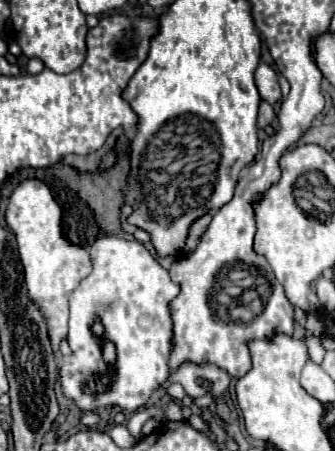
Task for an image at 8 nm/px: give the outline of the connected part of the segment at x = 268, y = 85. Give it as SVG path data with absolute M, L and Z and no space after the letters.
M261 63L255 71L255 83L259 89L261 99L269 101L271 105L275 105L281 99L281 89L279 89L279 81L277 81L277 73L273 71L271 65Z

